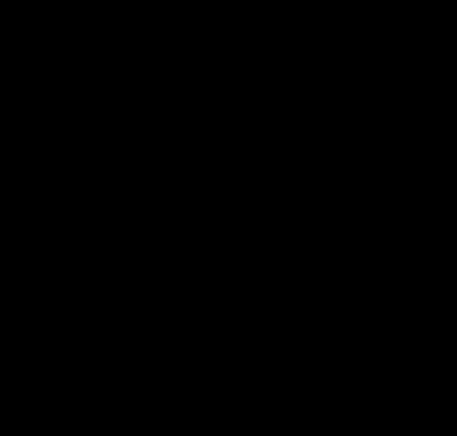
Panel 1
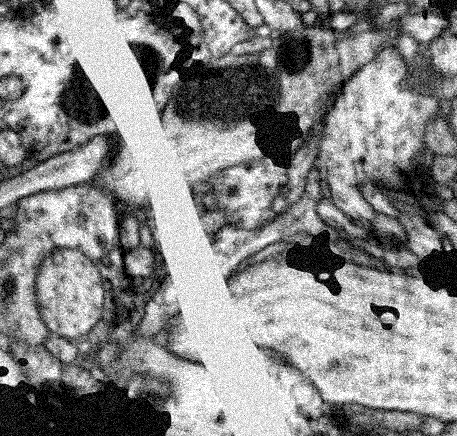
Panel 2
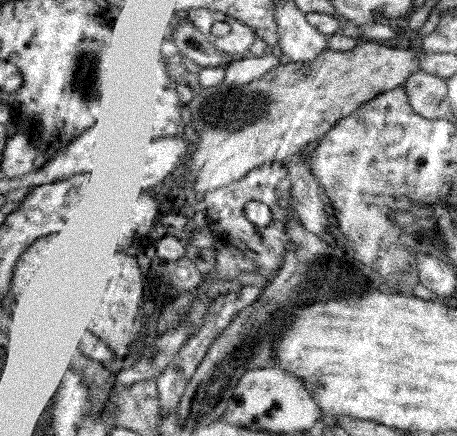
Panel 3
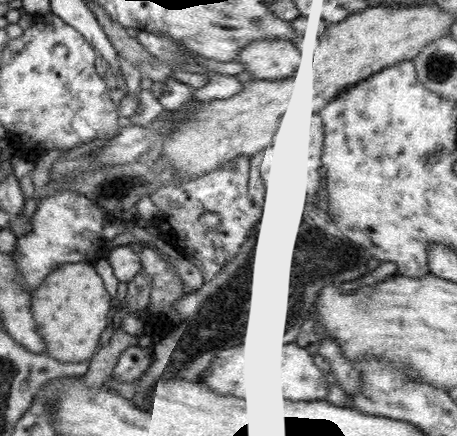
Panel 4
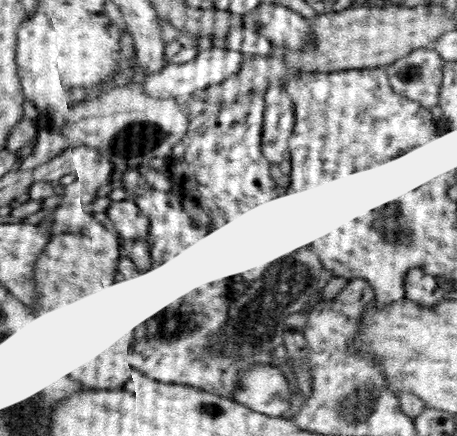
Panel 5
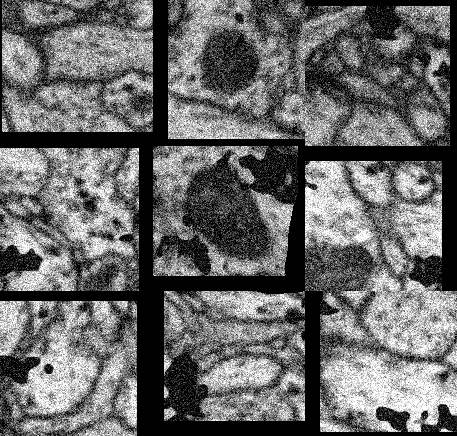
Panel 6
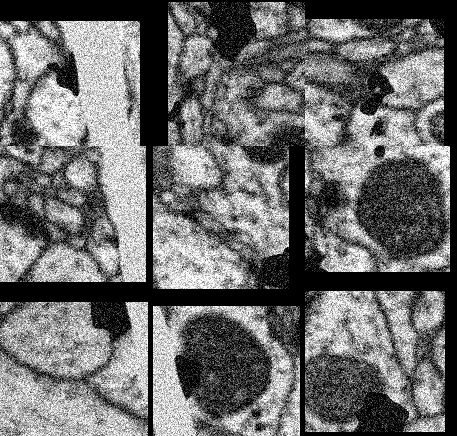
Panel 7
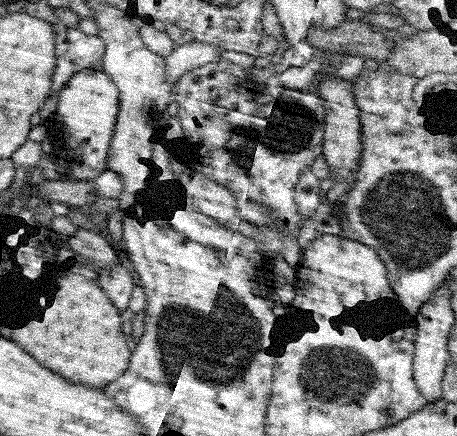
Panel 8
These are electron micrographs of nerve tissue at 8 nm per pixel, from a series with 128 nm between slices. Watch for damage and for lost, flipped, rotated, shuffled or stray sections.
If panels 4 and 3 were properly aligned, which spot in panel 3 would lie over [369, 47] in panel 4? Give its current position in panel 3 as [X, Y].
[366, 80]

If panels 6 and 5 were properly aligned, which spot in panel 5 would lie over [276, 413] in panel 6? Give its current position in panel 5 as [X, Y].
[258, 105]

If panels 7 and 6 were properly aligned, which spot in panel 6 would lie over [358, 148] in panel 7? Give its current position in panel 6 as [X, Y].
[187, 153]

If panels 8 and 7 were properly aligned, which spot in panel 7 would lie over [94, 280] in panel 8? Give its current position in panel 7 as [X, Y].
[81, 257]

